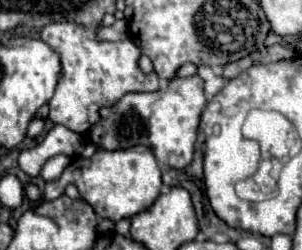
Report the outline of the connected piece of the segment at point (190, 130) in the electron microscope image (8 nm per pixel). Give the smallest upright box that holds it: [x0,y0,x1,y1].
[87,76,205,168]

